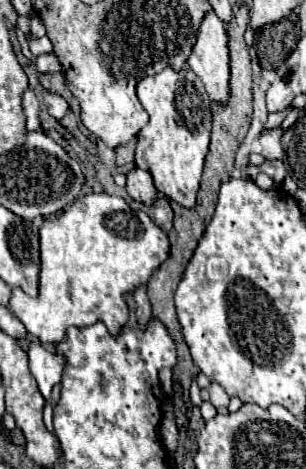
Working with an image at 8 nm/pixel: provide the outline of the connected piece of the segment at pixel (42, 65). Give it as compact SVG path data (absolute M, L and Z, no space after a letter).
M41 54L37 56L37 72L59 72L61 64L55 54Z

